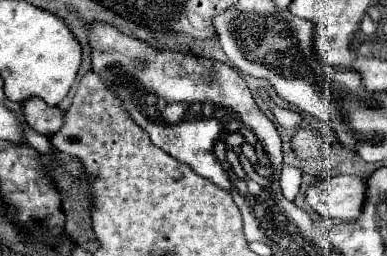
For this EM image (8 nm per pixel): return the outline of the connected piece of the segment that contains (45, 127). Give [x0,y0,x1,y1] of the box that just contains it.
[23,97,65,135]

